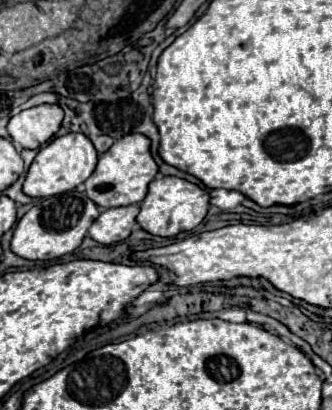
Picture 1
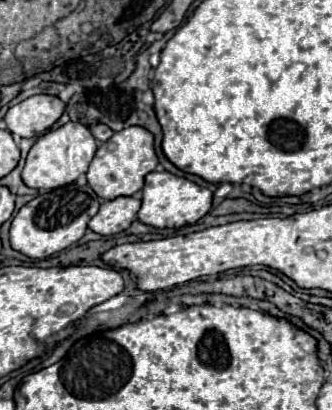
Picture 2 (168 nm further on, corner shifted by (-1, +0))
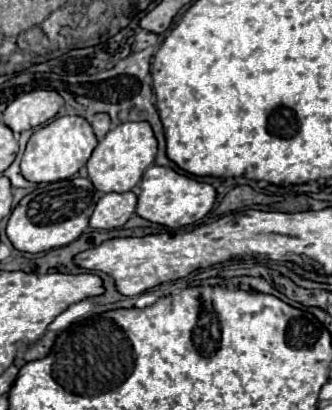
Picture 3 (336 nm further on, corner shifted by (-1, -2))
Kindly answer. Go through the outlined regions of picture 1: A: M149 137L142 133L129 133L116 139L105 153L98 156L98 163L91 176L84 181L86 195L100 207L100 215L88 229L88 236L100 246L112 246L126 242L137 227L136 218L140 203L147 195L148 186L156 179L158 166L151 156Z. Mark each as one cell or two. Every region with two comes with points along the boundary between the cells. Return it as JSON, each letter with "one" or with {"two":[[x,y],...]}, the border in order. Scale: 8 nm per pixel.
{"A":{"two":[[139,204],[112,206],[101,211]]}}

